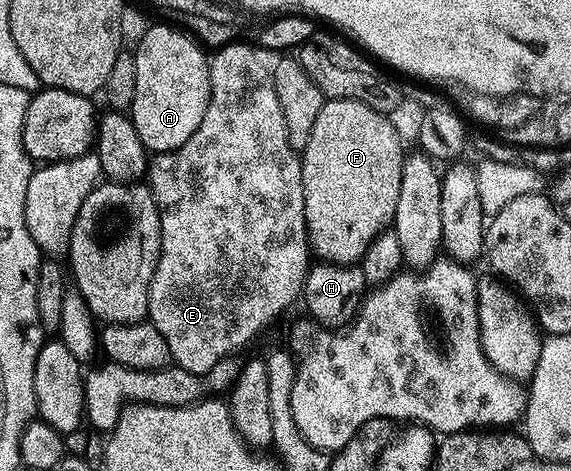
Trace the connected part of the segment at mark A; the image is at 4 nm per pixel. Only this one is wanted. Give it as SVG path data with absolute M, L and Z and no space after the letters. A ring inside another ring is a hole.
M159 23L151 27L139 39L139 47L134 48L137 61L137 93L133 93L133 105L130 109L130 117L137 129L137 137L141 137L148 152L158 153L172 151L193 133L197 133L197 125L201 125L201 117L205 117L205 109L209 105L209 55L206 50L186 30L178 31L167 23Z

